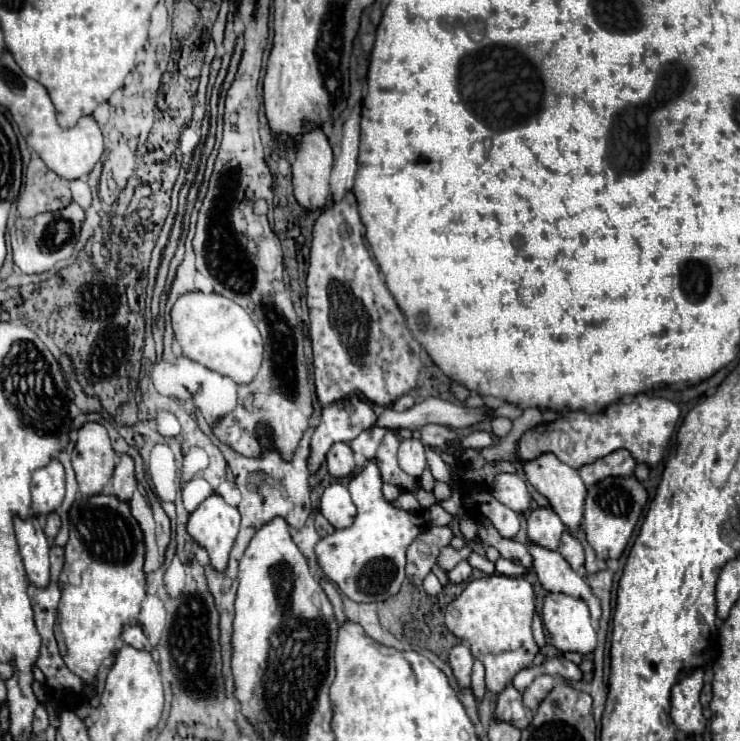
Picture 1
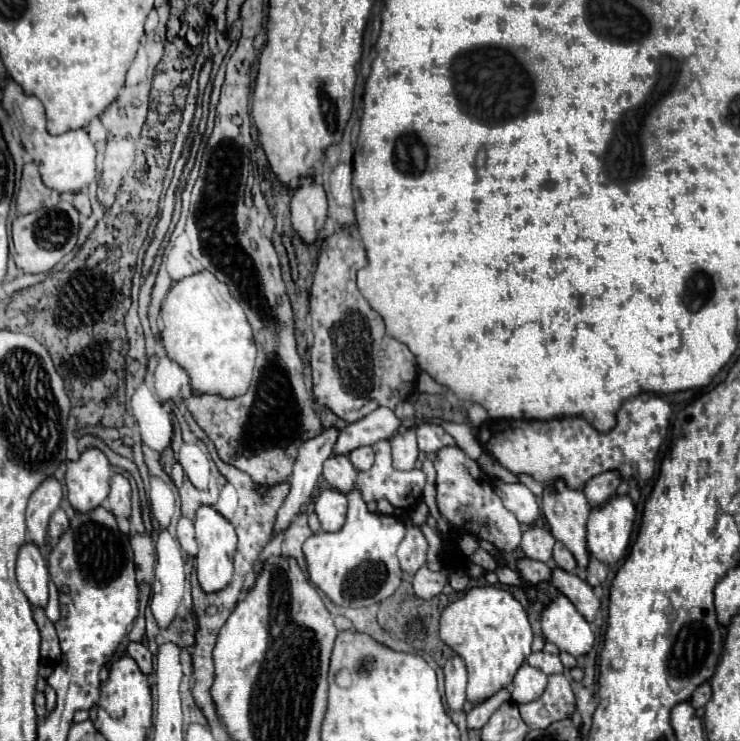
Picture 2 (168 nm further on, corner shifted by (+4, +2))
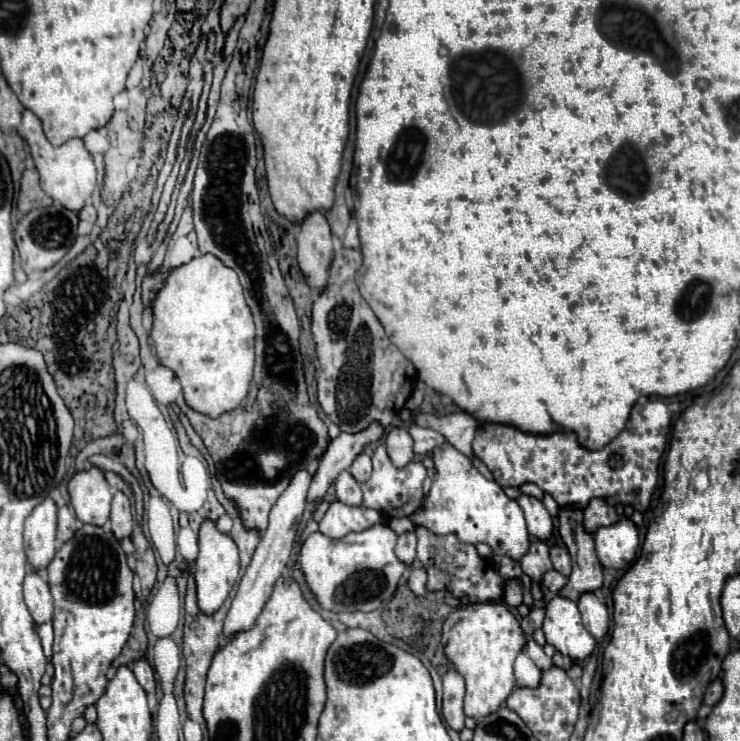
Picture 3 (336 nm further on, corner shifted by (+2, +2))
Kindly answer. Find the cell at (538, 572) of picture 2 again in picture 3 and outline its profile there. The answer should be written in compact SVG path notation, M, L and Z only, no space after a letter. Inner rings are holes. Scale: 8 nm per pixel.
M555 569L547 571L545 577L543 577L543 585L545 585L551 593L559 593L559 589L561 589L565 583L567 583L567 577L561 575L561 573L557 573Z

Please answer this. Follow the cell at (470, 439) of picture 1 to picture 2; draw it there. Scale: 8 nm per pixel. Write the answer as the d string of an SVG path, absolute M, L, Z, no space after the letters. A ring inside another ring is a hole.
M421 425L417 427L417 443L419 443L419 451L423 453L437 453L441 447L447 445L455 445L455 439L445 433L439 425Z

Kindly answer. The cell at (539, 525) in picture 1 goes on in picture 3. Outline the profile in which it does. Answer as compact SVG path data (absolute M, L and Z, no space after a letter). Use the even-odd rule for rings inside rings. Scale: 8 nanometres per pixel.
M533 541L529 551L519 563L521 563L521 569L533 579L533 587L531 587L533 599L541 599L541 589L539 589L541 577L553 567L549 559L549 545L545 541Z

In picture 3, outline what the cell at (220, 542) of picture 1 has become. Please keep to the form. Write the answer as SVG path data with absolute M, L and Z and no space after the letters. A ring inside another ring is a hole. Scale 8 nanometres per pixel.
M205 519L199 529L199 557L195 561L197 601L205 613L215 613L227 599L233 583L239 577L239 551L229 533L221 533L211 519Z

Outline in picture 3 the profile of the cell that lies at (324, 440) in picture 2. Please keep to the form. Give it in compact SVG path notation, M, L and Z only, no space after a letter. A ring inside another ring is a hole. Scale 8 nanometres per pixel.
M299 469L297 473L293 473L293 477L289 481L289 487L283 491L283 495L277 499L275 507L271 509L269 527L265 529L265 533L261 533L261 541L259 541L259 545L257 545L257 549L253 553L253 559L251 559L249 567L245 569L245 575L243 575L243 579L239 583L237 595L233 599L233 605L231 605L229 613L227 613L225 629L223 629L225 639L231 639L233 633L251 629L255 625L255 619L259 617L263 605L267 603L275 581L285 573L287 561L289 561L291 551L293 551L297 525L299 525L299 521L303 517L303 511L305 511L305 505L307 505L307 489L309 489L311 481L313 481L313 475L307 469Z

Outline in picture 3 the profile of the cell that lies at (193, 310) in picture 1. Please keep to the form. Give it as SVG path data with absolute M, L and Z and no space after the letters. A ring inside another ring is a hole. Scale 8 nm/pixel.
M209 253L195 257L169 275L165 289L157 293L153 307L155 315L151 339L157 347L157 357L165 367L175 371L187 405L209 417L219 417L221 413L235 409L249 393L255 363L255 325L245 303L237 273Z

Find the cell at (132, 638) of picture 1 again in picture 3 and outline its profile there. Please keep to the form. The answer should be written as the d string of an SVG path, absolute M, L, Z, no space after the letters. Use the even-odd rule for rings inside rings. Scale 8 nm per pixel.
M145 657L133 661L133 673L135 673L137 681L141 683L141 687L143 687L147 693L149 693L149 691L155 691L155 673L153 673L153 667L149 665L149 661L147 661Z

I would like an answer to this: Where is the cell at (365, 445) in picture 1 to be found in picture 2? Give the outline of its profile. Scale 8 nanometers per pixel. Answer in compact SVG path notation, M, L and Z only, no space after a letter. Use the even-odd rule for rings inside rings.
M363 447L363 449L351 451L351 453L349 453L349 459L351 459L351 463L353 463L353 467L355 467L357 471L367 471L367 469L373 465L375 455L373 455L373 449L371 449L371 447Z

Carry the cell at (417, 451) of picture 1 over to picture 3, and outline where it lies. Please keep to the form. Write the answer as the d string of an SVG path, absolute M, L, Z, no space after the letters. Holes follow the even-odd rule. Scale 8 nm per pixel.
M393 427L387 433L385 445L387 445L389 457L395 467L405 467L405 465L409 465L409 461L415 459L413 437L409 435L409 431L405 427Z

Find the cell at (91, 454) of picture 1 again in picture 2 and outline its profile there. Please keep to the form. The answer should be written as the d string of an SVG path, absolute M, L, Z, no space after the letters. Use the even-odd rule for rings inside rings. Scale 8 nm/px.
M87 449L79 461L67 461L67 497L75 511L89 513L109 495L111 465L99 449Z

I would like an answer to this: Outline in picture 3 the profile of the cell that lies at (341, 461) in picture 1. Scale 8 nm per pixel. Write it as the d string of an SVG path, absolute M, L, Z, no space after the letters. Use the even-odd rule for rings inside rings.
M341 471L335 479L337 499L345 505L361 505L361 489L349 471Z

